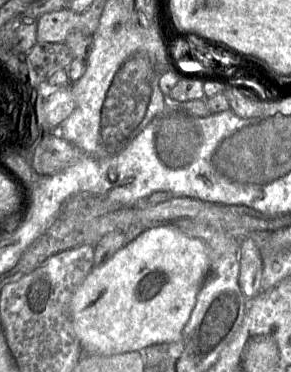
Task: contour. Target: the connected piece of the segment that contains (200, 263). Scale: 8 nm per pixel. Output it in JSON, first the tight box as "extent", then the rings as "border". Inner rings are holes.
{"extent":[70,224,210,356],"border":[[[174,224],[144,230],[109,260],[94,266],[70,301],[72,327],[86,355],[110,356],[162,343],[179,342],[195,306],[197,294],[210,271],[206,244],[182,233]]]}

